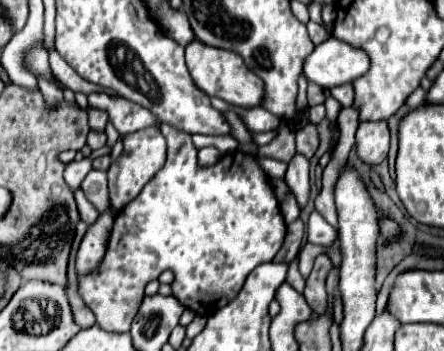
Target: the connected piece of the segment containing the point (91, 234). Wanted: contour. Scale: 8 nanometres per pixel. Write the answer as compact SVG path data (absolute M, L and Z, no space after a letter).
M105 213L100 215L93 225L89 225L77 253L77 273L89 275L97 271L107 249L107 239L109 239L113 222L114 217Z

